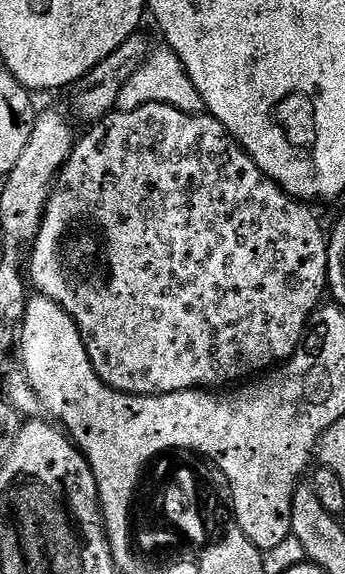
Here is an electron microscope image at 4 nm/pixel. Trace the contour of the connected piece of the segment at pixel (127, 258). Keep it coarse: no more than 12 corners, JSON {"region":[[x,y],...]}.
{"region":[[208,113],[76,140],[27,279],[126,395],[290,359],[327,235]]}

